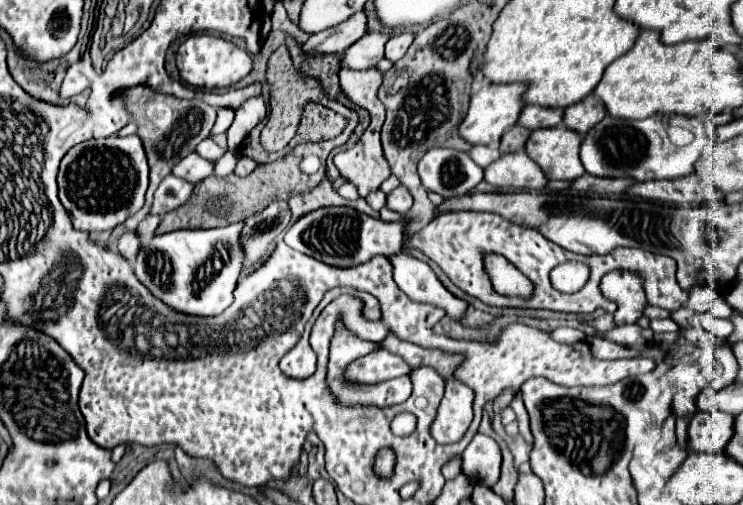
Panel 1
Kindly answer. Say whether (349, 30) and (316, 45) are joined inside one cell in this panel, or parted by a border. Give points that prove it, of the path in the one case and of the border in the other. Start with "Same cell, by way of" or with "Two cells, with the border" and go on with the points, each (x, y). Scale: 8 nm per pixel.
Same cell, by way of (319, 48)

